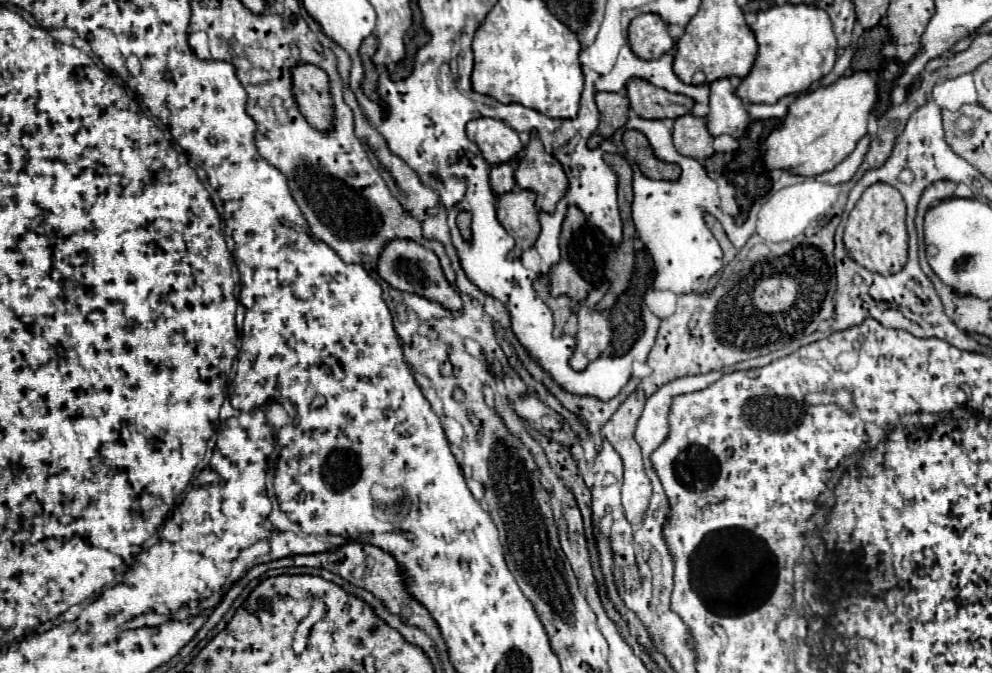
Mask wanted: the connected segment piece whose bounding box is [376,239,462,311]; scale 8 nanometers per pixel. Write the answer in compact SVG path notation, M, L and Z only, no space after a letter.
M392 239L392 241L388 241L382 247L376 271L394 289L422 295L422 297L426 297L430 301L436 301L442 307L452 309L452 311L462 309L460 295L448 285L448 281L446 281L446 277L442 273L442 267L438 263L438 257L432 251L428 251L422 245L418 245L416 241L410 241L410 239Z

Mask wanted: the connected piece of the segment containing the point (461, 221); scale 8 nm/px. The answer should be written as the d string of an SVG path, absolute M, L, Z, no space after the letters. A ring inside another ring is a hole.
M462 211L460 215L458 215L458 219L456 219L456 223L458 223L458 227L460 227L460 233L464 235L464 239L466 241L470 241L470 221L472 221L472 215L468 213L468 211Z

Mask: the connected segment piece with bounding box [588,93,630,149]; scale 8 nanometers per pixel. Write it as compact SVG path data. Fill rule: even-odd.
M598 93L596 105L600 111L600 125L590 137L588 147L596 149L604 139L610 139L628 121L628 99L618 93Z

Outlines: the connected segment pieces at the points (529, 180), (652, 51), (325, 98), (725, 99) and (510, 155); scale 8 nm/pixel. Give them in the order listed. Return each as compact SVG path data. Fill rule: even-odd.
M536 131L530 133L530 143L514 177L522 189L536 193L536 207L546 213L556 211L556 203L568 193L568 179L562 165L554 155L544 151Z
M644 13L632 19L628 27L628 45L640 59L658 59L672 49L668 25L654 13Z
M300 63L292 69L292 93L306 121L326 131L332 125L332 99L328 91L328 75L310 63Z
M718 79L710 85L710 113L706 125L714 137L740 137L750 125L750 117L728 79Z
M474 119L466 125L466 133L468 139L480 147L484 159L490 165L510 163L522 149L518 133L498 119Z

